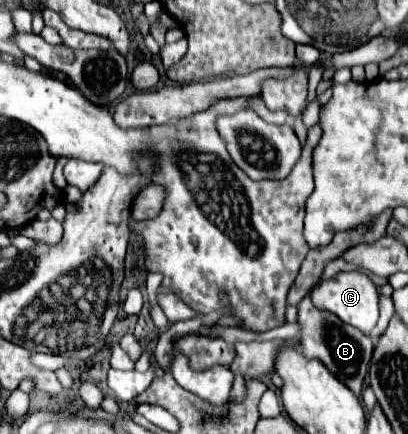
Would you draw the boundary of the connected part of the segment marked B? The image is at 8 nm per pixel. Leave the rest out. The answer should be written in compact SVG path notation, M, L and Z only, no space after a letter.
M307 294L297 306L297 324L301 326L301 334L297 338L301 352L305 352L305 356L309 356L309 358L321 360L343 384L347 384L359 396L363 390L367 364L369 364L371 352L373 352L371 340L367 336L363 336L363 332L357 332L357 328L353 328L353 326L343 328L345 324L335 314L321 310L313 304L311 294Z

